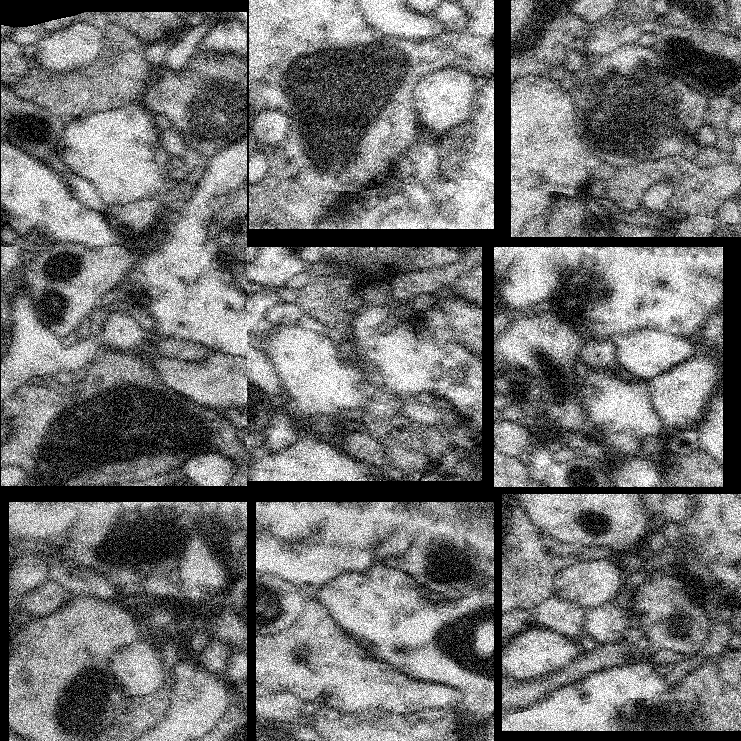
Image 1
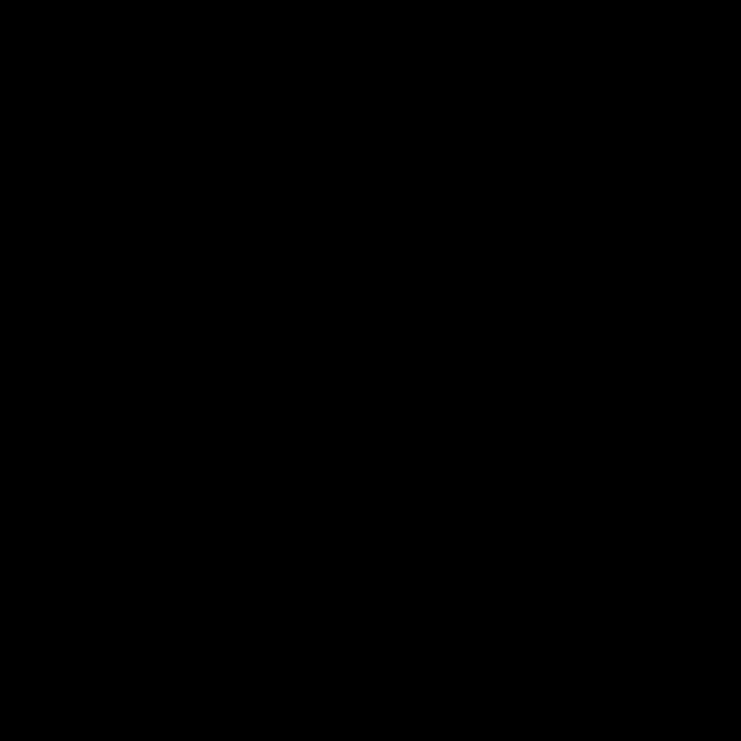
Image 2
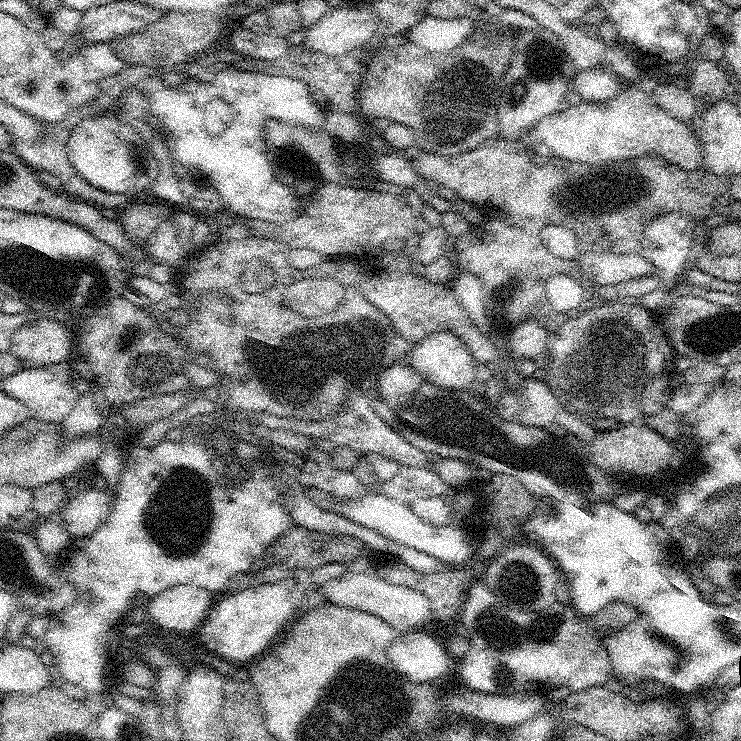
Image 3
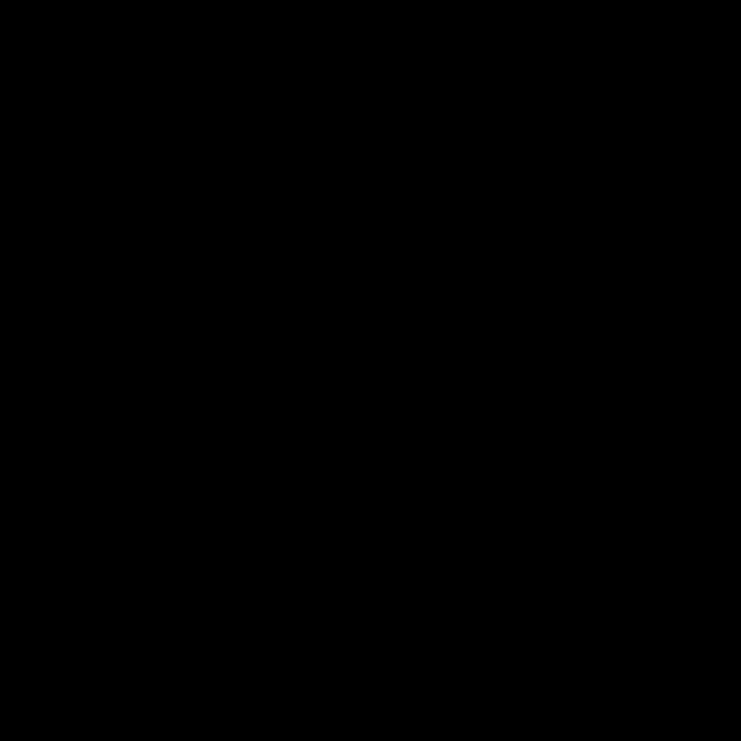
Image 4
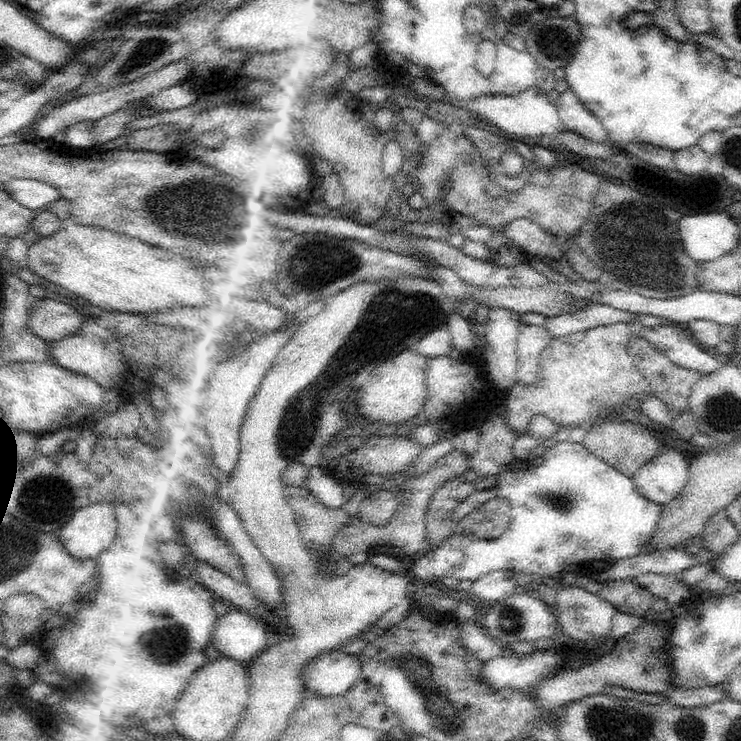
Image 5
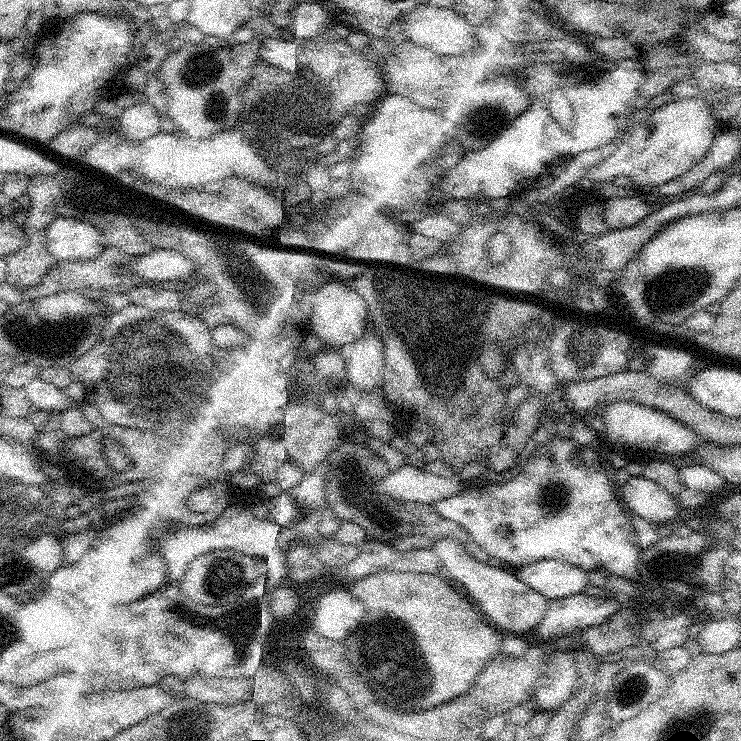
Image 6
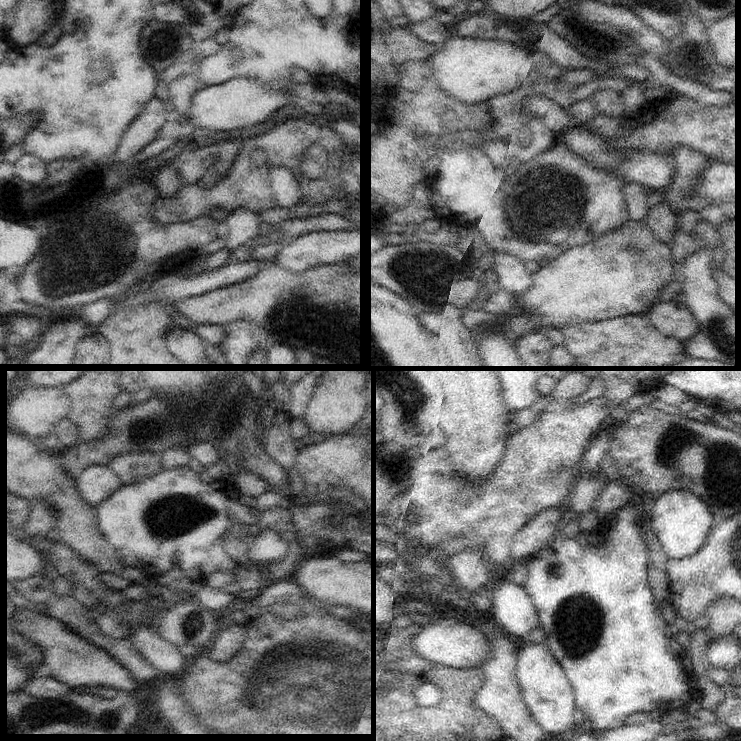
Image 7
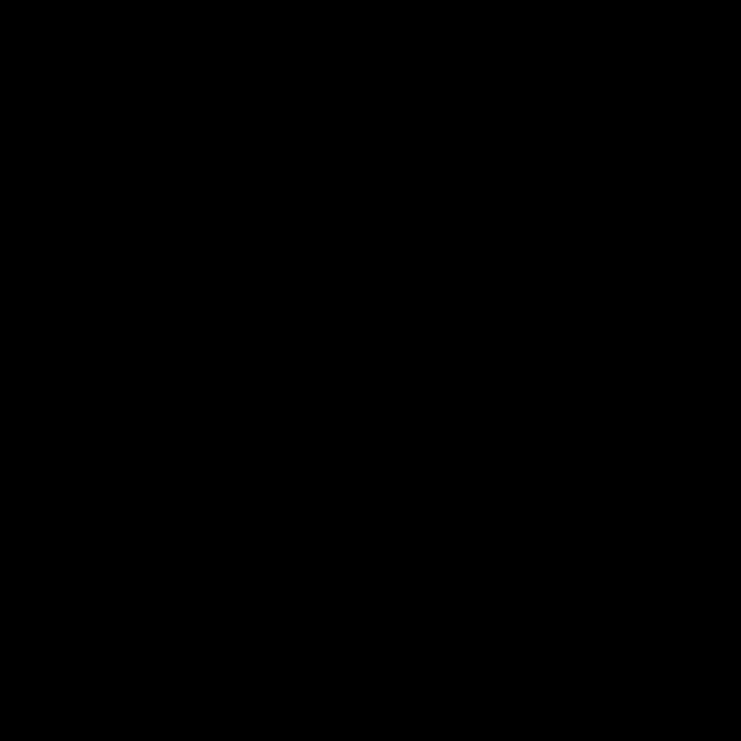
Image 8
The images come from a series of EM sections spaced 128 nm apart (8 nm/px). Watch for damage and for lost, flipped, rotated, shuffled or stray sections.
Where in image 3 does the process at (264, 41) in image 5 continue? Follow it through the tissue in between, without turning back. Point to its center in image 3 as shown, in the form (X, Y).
(340, 31)

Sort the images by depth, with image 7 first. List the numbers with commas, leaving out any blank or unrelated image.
7, 5, 1, 6, 3

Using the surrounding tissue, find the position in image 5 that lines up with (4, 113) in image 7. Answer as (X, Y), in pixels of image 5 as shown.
(716, 109)

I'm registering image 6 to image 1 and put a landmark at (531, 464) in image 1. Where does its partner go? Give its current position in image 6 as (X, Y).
(689, 673)

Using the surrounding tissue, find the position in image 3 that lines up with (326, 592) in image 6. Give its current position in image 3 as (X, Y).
(415, 632)

